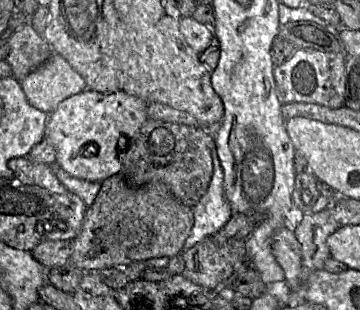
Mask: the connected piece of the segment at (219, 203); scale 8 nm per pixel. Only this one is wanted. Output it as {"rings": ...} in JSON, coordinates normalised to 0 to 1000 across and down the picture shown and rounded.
{"rings":[[[600,477],[589,484],[592,565],[575,619],[533,668],[536,732],[511,784],[508,810],[533,800],[564,771],[603,755],[639,710],[647,681],[622,616],[622,555]]]}

